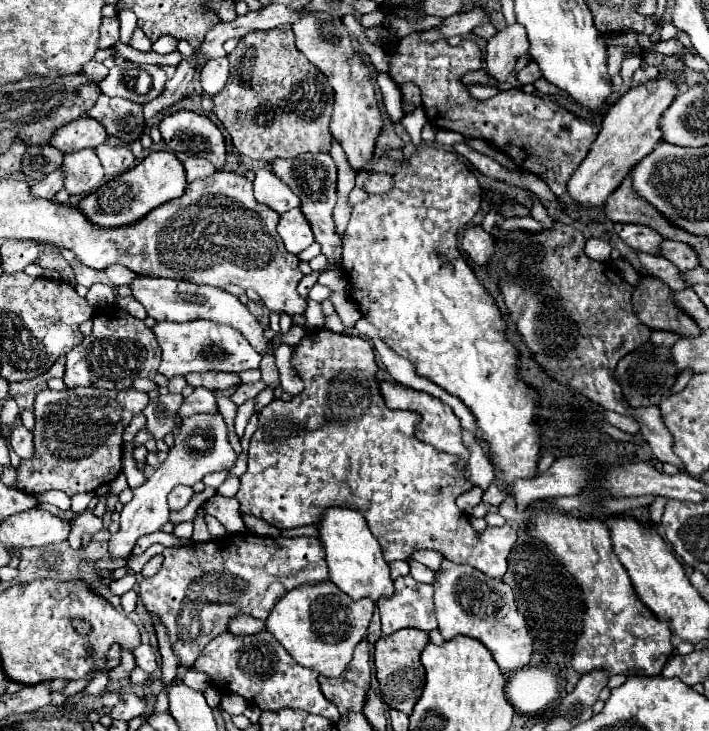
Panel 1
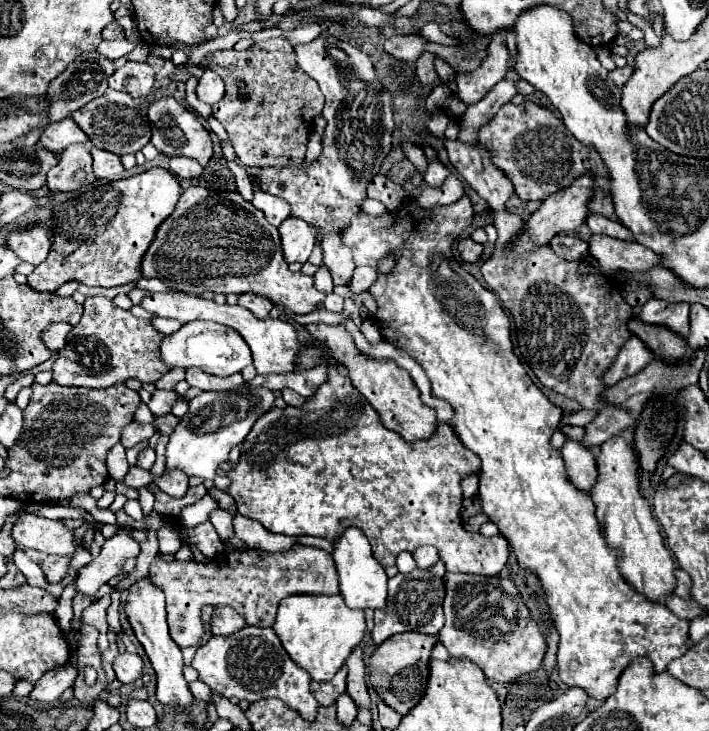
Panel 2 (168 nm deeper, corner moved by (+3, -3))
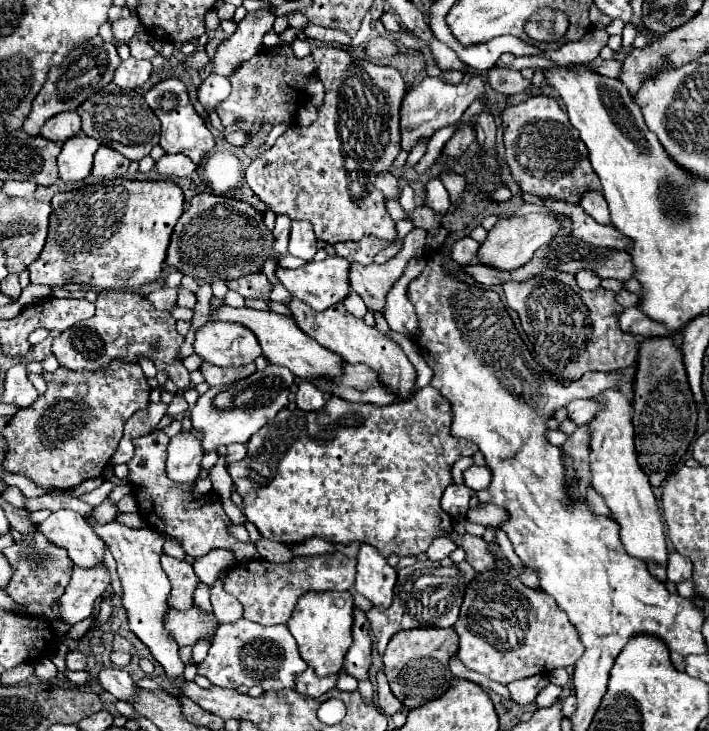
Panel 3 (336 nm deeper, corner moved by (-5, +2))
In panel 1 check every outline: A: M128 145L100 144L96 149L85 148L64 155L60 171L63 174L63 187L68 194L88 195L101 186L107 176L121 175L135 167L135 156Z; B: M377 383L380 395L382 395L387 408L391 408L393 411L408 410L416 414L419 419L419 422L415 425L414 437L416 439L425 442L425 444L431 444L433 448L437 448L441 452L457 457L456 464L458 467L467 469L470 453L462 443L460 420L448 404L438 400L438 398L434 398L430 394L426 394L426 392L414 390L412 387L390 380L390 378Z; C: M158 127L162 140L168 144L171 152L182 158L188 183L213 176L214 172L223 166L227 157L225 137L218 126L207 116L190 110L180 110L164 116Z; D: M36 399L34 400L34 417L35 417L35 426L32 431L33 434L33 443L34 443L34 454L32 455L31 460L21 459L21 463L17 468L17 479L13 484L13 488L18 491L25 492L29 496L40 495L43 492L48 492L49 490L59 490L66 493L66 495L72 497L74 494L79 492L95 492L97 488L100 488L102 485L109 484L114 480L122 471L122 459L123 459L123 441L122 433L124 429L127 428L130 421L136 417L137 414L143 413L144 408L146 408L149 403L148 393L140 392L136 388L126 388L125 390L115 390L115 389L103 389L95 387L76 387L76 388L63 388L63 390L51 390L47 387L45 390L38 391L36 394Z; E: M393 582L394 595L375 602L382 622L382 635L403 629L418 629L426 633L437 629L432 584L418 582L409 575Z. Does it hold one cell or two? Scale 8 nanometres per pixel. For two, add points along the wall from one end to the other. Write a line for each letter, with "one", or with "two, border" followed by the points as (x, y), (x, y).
A: two, border (95, 149), (95, 154), (106, 176)
B: one
C: two, border (182, 158), (194, 155), (201, 156), (207, 159), (216, 169)
D: one
E: one

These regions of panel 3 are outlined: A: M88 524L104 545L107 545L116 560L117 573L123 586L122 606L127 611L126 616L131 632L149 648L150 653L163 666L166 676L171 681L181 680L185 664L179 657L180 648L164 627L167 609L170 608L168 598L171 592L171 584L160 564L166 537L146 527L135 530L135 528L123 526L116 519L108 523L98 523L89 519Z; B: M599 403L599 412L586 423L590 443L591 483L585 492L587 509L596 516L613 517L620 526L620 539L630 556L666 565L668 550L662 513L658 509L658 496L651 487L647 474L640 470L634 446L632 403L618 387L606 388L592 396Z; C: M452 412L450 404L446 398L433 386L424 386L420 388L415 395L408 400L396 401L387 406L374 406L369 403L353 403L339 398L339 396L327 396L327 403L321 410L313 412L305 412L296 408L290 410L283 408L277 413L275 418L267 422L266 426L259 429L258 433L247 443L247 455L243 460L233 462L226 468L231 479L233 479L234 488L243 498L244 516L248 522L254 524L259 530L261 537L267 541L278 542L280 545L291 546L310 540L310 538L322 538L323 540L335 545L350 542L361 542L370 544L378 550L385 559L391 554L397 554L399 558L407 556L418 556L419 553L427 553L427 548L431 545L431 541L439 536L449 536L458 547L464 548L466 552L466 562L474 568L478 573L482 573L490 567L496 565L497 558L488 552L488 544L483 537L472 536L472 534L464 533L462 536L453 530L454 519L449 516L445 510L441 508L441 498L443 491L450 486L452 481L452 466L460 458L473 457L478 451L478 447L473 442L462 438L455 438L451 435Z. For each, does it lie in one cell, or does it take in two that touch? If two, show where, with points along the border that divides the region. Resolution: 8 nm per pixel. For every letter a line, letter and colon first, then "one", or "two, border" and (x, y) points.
A: one
B: two, border (590, 484), (604, 499), (612, 516)
C: one

